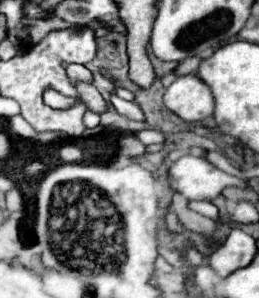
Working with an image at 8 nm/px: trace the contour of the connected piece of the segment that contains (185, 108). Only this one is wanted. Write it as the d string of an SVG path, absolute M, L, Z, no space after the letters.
M178 76L164 92L164 104L186 122L200 122L214 114L214 96L210 86L198 76Z

